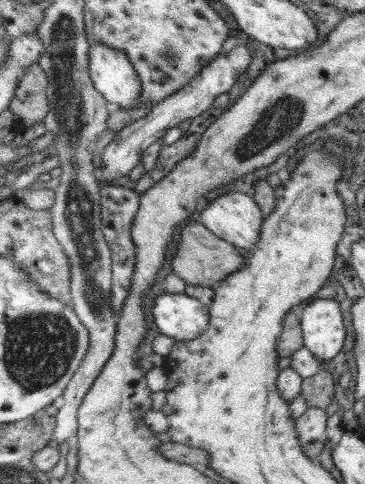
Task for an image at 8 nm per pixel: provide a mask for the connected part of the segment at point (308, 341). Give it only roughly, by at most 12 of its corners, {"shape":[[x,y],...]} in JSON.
{"shape":[[309,302],[303,345],[327,366],[345,343],[339,303]]}

